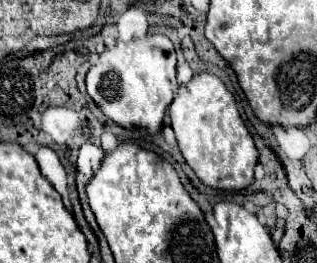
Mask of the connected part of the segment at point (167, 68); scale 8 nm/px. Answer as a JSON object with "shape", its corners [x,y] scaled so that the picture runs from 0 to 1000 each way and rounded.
{"shape":[[[514,129],[457,137],[401,167],[369,160],[312,213],[312,236],[274,281],[274,350],[344,456],[388,487],[464,487],[476,510],[508,502],[521,479],[521,426],[558,335],[552,183]]]}

